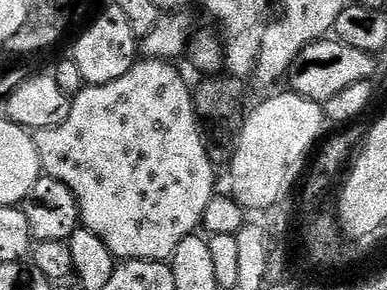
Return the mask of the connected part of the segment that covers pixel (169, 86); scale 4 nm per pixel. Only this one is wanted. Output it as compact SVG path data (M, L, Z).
M157 58L135 61L133 68L124 72L124 76L120 76L120 80L112 80L108 84L99 86L83 86L79 94L73 95L68 120L64 120L64 124L60 124L56 128L35 130L32 134L36 152L40 156L43 175L52 180L60 180L60 184L68 184L68 188L76 196L81 225L96 236L100 236L100 240L104 240L104 244L108 244L108 248L118 260L135 258L136 260L164 262L170 259L176 252L176 244L180 244L180 240L184 240L201 227L204 208L208 208L208 200L212 200L216 193L216 187L214 187L216 167L210 161L206 151L207 139L204 137L204 130L200 125L200 110L194 104L191 83L186 83L182 79L181 72L174 66L177 65Z

